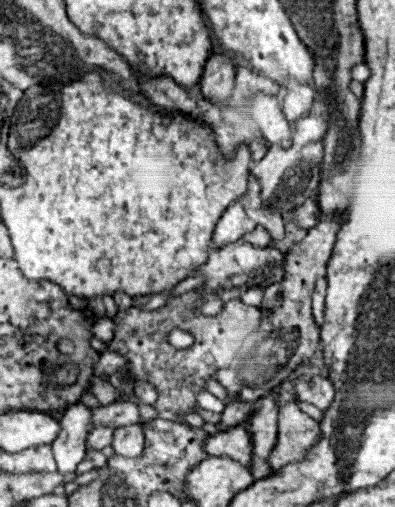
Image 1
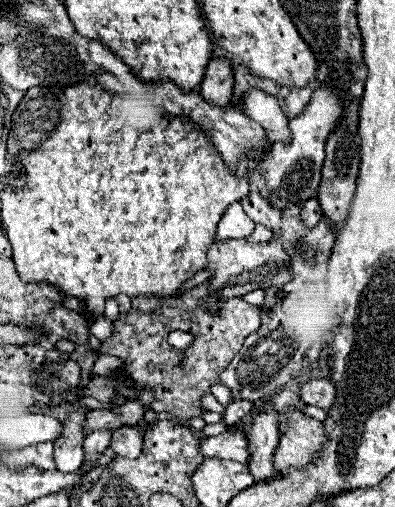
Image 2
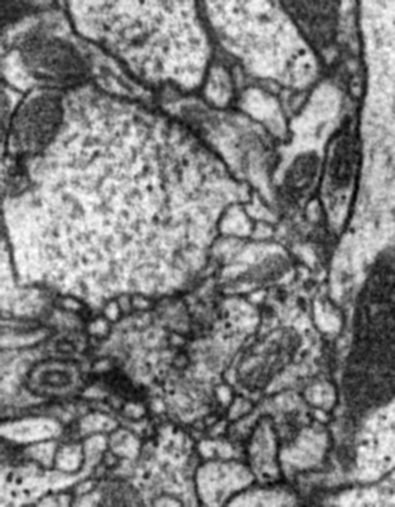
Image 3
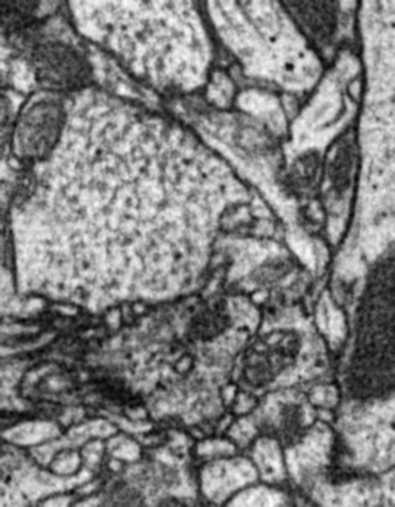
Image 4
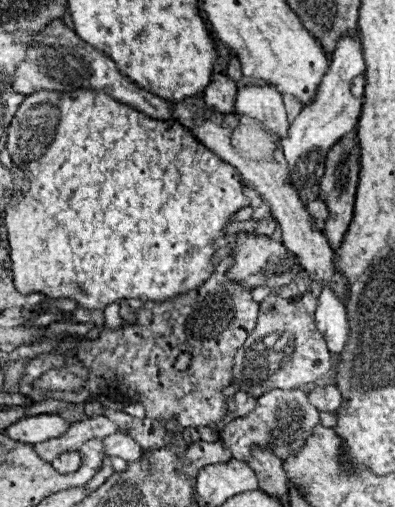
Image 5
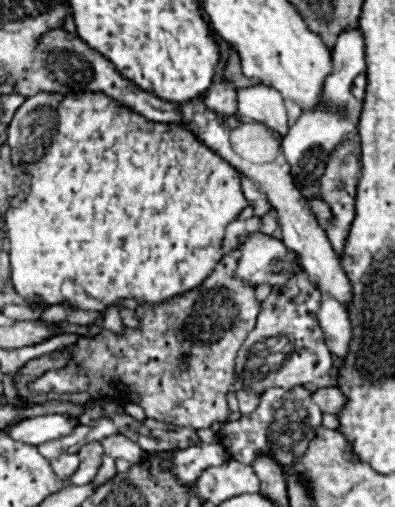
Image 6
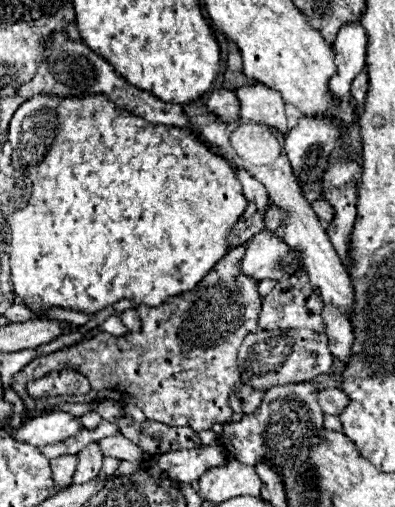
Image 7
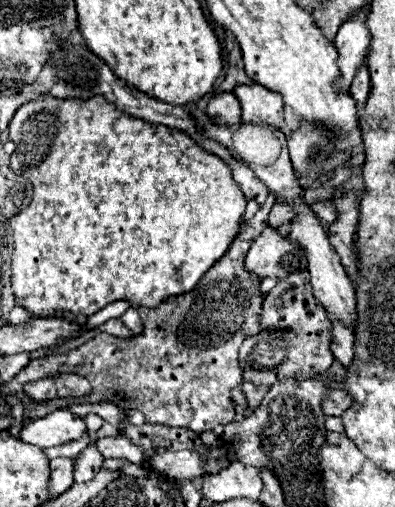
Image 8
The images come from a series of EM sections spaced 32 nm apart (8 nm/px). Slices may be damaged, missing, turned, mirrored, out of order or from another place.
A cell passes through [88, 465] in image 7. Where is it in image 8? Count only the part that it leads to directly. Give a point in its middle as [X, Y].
[87, 465]

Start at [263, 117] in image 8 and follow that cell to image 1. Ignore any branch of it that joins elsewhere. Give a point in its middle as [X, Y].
[264, 108]

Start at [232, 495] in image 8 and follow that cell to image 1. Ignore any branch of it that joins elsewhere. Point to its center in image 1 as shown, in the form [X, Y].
[211, 485]

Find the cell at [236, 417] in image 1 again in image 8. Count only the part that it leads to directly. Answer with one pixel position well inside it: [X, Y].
[253, 395]

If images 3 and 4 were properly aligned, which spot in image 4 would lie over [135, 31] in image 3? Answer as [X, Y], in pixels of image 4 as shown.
[138, 29]

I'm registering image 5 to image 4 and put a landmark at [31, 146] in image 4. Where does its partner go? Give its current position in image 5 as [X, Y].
[25, 145]

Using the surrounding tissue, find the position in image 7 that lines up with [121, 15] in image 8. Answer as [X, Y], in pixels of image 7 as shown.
[121, 15]

